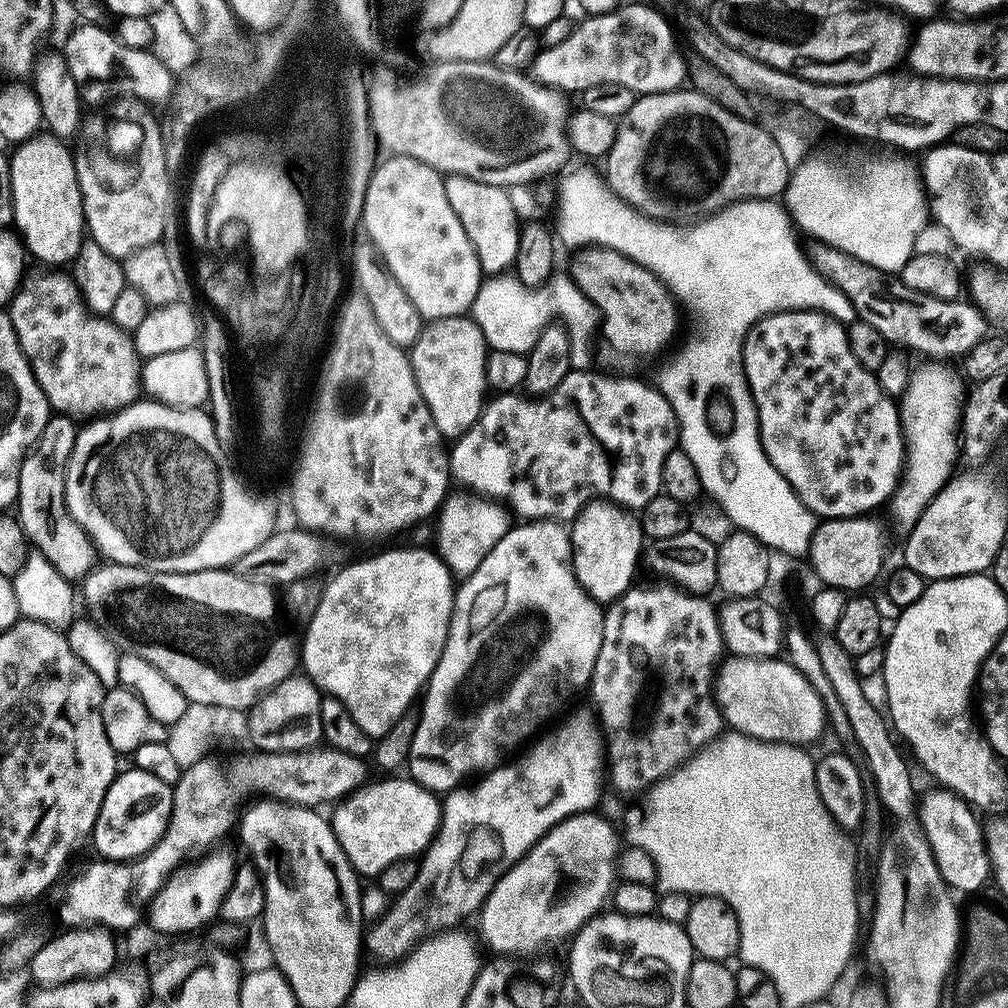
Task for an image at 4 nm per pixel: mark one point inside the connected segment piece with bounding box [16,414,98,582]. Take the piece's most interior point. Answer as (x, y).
(52, 531)

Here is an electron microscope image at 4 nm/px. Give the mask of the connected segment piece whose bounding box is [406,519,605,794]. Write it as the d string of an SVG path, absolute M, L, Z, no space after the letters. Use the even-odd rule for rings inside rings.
M530 520L520 522L517 528L516 525L509 527L507 534L498 542L498 546L494 546L494 550L490 550L490 554L486 554L486 558L482 558L478 570L474 570L471 576L467 577L461 584L464 585L461 588L459 585L454 592L455 600L452 608L452 620L448 624L448 640L444 644L440 661L437 662L435 670L432 671L432 676L428 679L426 685L426 691L423 693L424 706L422 705L419 709L420 721L416 732L413 734L413 742L409 747L406 761L407 775L416 783L421 784L423 788L436 794L447 794L461 787L463 780L460 779L463 776L470 775L471 772L480 772L476 774L487 773L507 757L504 756L507 752L513 751L512 753L515 753L517 751L515 748L520 743L523 745L529 737L539 733L549 723L547 720L583 684L585 687L591 681L594 662L598 658L598 650L602 646L602 634L604 633L605 609L578 582L576 572L572 568L572 537L569 529L563 523L555 520Z

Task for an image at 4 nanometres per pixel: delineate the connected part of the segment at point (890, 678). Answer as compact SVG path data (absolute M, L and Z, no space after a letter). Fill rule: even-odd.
M977 574L975 576L951 576L945 580L931 581L925 587L922 598L918 598L918 602L914 602L908 608L903 609L895 618L891 625L892 637L889 638L888 644L884 648L884 670L882 673L882 681L884 680L884 692L892 700L900 700L900 704L904 708L912 708L912 716L916 719L916 728L920 732L924 732L924 768L937 780L937 785L943 786L947 791L955 792L961 800L968 801L969 805L975 806L977 809L988 808L991 804L996 804L1004 796L1004 778L1000 770L1001 761L998 759L992 747L987 742L983 731L978 730L972 725L972 716L974 720L974 712L968 709L968 703L973 703L974 689L978 684L980 668L984 665L984 659L990 654L992 647L998 642L996 636L996 592L1000 587L996 581L988 574Z

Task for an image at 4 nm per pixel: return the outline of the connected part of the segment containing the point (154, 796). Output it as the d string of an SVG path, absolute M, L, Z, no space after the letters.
M129 768L129 772L121 771L108 788L96 826L90 833L90 840L96 843L99 855L113 862L132 862L149 852L162 838L172 816L170 785L158 782L154 774L146 774L141 768Z

